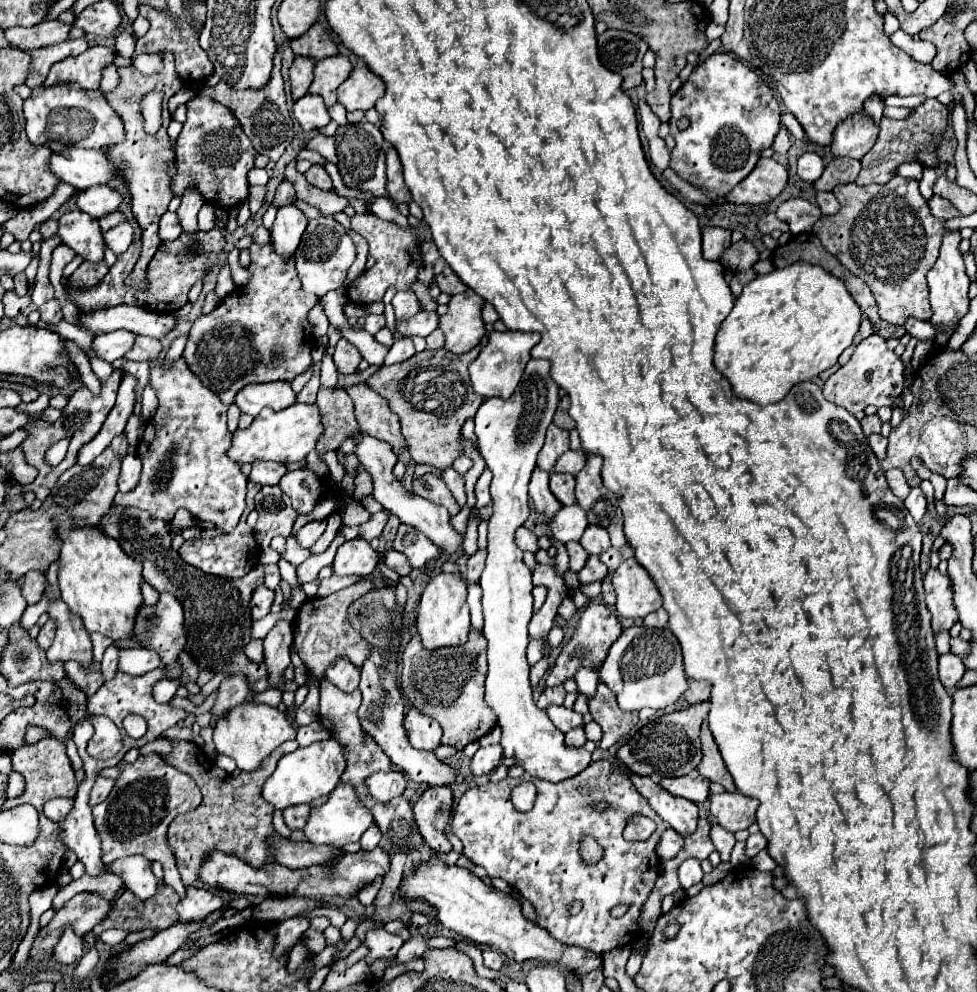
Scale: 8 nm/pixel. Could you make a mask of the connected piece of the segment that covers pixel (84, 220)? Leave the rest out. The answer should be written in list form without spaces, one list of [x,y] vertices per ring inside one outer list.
[[[72,210],[66,212],[58,222],[58,234],[62,242],[70,246],[78,256],[82,256],[88,262],[104,260],[104,240],[96,218],[80,210]]]

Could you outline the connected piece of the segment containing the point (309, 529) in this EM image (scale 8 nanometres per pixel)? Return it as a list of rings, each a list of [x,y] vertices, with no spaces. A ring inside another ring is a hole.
[[[314,520],[314,522],[308,522],[304,528],[300,528],[300,532],[296,534],[296,540],[302,548],[310,548],[320,534],[324,534],[326,530],[326,520]]]

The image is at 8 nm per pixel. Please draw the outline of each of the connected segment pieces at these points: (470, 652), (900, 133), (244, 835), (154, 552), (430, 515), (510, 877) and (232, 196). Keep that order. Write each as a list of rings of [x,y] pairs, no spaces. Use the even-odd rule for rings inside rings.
[[[476,628],[470,630],[468,642],[436,650],[426,650],[420,636],[414,634],[402,650],[400,690],[418,712],[440,722],[444,730],[442,744],[450,744],[462,750],[466,744],[480,740],[496,726],[496,714],[484,702],[486,672],[486,640],[484,634]]]
[[[922,102],[922,106],[914,108],[912,114],[904,120],[892,120],[884,116],[880,122],[880,136],[874,148],[860,160],[862,170],[856,178],[856,184],[858,186],[866,186],[872,182],[884,184],[892,176],[896,176],[898,166],[904,162],[920,162],[926,168],[936,168],[938,166],[936,150],[942,144],[948,120],[950,120],[950,108],[942,106],[940,102]]]
[[[174,740],[172,754],[162,756],[162,758],[168,764],[172,764],[174,768],[178,768],[180,772],[190,774],[196,780],[196,784],[200,786],[202,796],[204,796],[202,804],[196,810],[178,814],[168,828],[168,840],[170,840],[170,846],[174,848],[178,872],[186,886],[192,886],[198,880],[198,868],[200,868],[204,856],[208,856],[208,852],[212,848],[218,848],[222,852],[234,852],[234,856],[242,856],[244,860],[248,860],[254,866],[274,862],[274,856],[268,850],[268,844],[264,844],[266,838],[270,834],[274,834],[274,828],[272,828],[274,808],[270,804],[266,804],[266,800],[262,798],[260,792],[262,792],[264,780],[274,772],[276,762],[284,754],[294,752],[296,748],[298,748],[296,740],[284,742],[270,756],[266,756],[264,764],[260,764],[260,768],[256,768],[256,772],[240,772],[238,776],[230,776],[222,768],[218,768],[214,764],[214,760],[204,756],[204,752],[194,742]]]
[[[112,506],[102,516],[102,520],[98,520],[98,526],[102,526],[106,536],[118,540],[128,556],[132,556],[134,560],[142,560],[142,576],[148,584],[152,584],[158,592],[172,592],[182,602],[186,614],[184,626],[188,630],[186,650],[190,650],[200,668],[228,674],[244,672],[254,692],[268,690],[268,668],[252,664],[244,654],[244,646],[252,638],[250,596],[254,588],[264,582],[262,564],[258,564],[244,578],[238,580],[204,574],[202,570],[186,564],[176,552],[172,552],[172,536],[166,528],[166,522],[156,520],[148,512],[138,508]]]
[[[356,432],[352,434],[352,438],[356,440],[356,448],[354,448],[354,454],[356,458],[360,460],[360,466],[372,476],[372,482],[374,482],[374,492],[372,496],[386,508],[390,510],[392,514],[396,514],[400,518],[400,522],[404,524],[410,524],[414,528],[418,528],[420,532],[424,532],[436,546],[442,546],[446,554],[452,554],[456,550],[460,550],[462,546],[462,536],[452,528],[450,524],[450,516],[446,512],[444,506],[436,506],[432,504],[430,500],[424,500],[412,492],[406,492],[406,488],[396,480],[392,468],[394,464],[398,462],[396,454],[392,452],[392,446],[390,444],[384,444],[382,440],[376,440],[372,436],[364,436],[364,432]]]
[[[616,760],[592,762],[578,776],[568,778],[558,784],[532,778],[538,788],[538,796],[536,796],[536,804],[530,812],[518,812],[510,800],[510,792],[516,784],[520,784],[520,780],[528,780],[528,776],[504,778],[496,784],[488,782],[484,786],[474,786],[460,798],[460,802],[454,810],[454,818],[452,818],[452,832],[462,840],[464,856],[470,858],[474,864],[486,868],[490,878],[498,876],[498,878],[506,880],[510,886],[514,886],[514,890],[518,894],[522,894],[534,906],[538,926],[548,930],[550,936],[560,940],[562,944],[572,944],[572,946],[574,944],[600,944],[600,946],[580,946],[580,948],[586,948],[596,954],[604,954],[612,948],[634,942],[640,936],[638,918],[642,912],[642,904],[646,902],[646,898],[658,878],[660,860],[658,860],[654,848],[660,842],[660,834],[662,834],[662,830],[668,828],[668,824],[664,820],[660,820],[660,816],[650,808],[650,804],[634,788],[634,784],[628,780],[628,774],[620,768],[620,764]],[[596,802],[608,802],[610,808],[604,812],[596,812],[592,808],[592,804],[596,804]],[[634,814],[648,816],[656,822],[656,832],[652,834],[652,838],[648,838],[644,842],[624,840],[622,832],[626,828],[626,820]],[[588,834],[594,836],[596,842],[604,848],[604,858],[598,864],[586,864],[580,858],[578,844]],[[576,900],[582,902],[582,908],[576,916],[570,916],[570,906]],[[616,904],[630,904],[630,910],[622,918],[612,918],[610,910]]]
[[[194,96],[186,106],[188,118],[174,144],[176,176],[170,184],[172,194],[182,196],[188,188],[196,186],[200,196],[216,208],[230,210],[240,206],[248,198],[246,174],[254,168],[256,150],[226,106],[202,96]]]

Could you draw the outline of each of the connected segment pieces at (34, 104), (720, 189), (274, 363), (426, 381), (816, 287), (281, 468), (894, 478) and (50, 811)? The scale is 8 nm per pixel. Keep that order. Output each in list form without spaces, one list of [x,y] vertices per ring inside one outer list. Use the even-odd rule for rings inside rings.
[[[78,84],[34,88],[24,100],[26,134],[32,144],[46,144],[52,152],[64,148],[106,148],[124,140],[124,124],[100,90],[82,90]]]
[[[716,52],[712,54],[704,64],[700,64],[690,78],[678,88],[678,92],[672,96],[672,118],[670,118],[670,134],[676,140],[676,148],[672,150],[670,168],[686,182],[690,182],[696,188],[706,188],[714,192],[716,196],[724,198],[732,188],[742,182],[756,166],[762,150],[770,148],[774,142],[774,136],[780,130],[780,104],[774,98],[774,92],[768,88],[768,84],[750,68],[746,68],[736,58]],[[686,116],[690,120],[690,128],[680,132],[676,128],[676,122]]]
[[[252,244],[250,248],[250,280],[246,286],[236,286],[234,292],[210,314],[200,316],[192,330],[184,350],[184,360],[190,370],[202,380],[206,388],[218,394],[224,404],[232,404],[240,388],[252,382],[276,382],[276,380],[294,380],[298,374],[310,368],[312,364],[312,346],[314,334],[308,324],[308,312],[316,304],[318,296],[306,294],[300,286],[296,274],[296,260],[282,258],[274,252],[272,244]]]
[[[480,346],[466,354],[452,354],[444,348],[424,350],[400,364],[382,366],[368,380],[368,386],[388,398],[392,412],[400,416],[402,432],[414,462],[424,462],[436,470],[444,470],[462,454],[462,424],[468,418],[474,418],[476,410],[484,402],[484,398],[476,396],[472,390],[468,376],[468,364],[478,356],[478,352]]]
[[[806,262],[774,268],[770,274],[756,276],[744,286],[740,298],[734,302],[732,312],[716,334],[714,364],[730,380],[736,396],[762,406],[780,402],[794,384],[812,380],[838,362],[838,356],[852,344],[860,320],[862,312],[840,278]]]
[[[254,462],[252,472],[250,472],[250,480],[258,482],[262,486],[264,484],[276,486],[286,472],[288,472],[286,464],[280,464],[280,462]]]
[[[888,470],[884,476],[886,476],[886,482],[888,482],[890,490],[892,490],[900,500],[904,500],[904,498],[908,496],[911,487],[906,484],[906,478],[902,476],[902,472],[900,472],[900,470]]]
[[[54,798],[46,802],[43,812],[50,820],[64,820],[64,816],[68,816],[68,812],[72,810],[72,804],[72,798]]]

